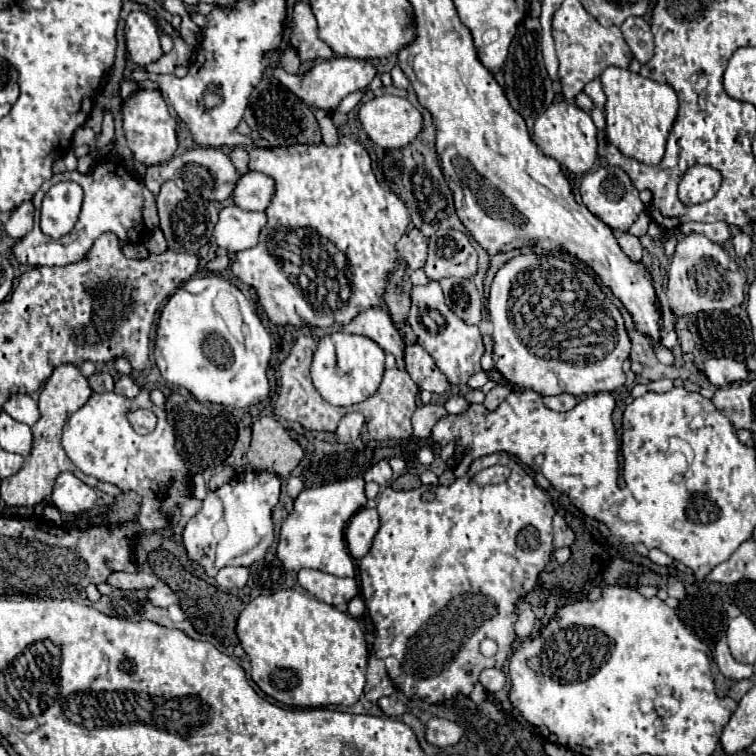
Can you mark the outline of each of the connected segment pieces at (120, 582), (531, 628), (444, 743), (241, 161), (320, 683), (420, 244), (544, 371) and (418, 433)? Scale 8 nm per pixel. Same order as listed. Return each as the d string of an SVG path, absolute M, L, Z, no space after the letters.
M111 573L107 583L115 589L151 589L157 583L153 573Z
M523 609L523 611L519 611L519 621L517 621L517 625L515 625L515 631L517 631L517 637L521 639L521 641L527 641L533 633L535 633L535 615L533 615L533 611L531 609Z
M433 717L427 723L427 741L437 745L437 747L449 747L449 745L457 745L463 737L463 727L459 727L453 721L441 719L441 717Z
M235 147L235 149L231 149L231 153L229 153L229 157L231 157L231 161L233 161L233 165L235 165L235 169L237 169L237 173L241 176L249 171L248 169L248 153L239 149L239 147Z
M293 589L261 595L241 611L237 637L251 659L251 679L283 705L353 705L363 695L367 643L359 623L333 605Z
M411 227L399 241L397 241L397 253L403 257L411 271L421 269L427 259L427 237L417 229Z
M535 253L509 259L493 279L489 315L493 321L493 357L499 357L495 367L509 383L529 387L541 395L571 393L575 397L615 391L625 383L621 365L629 357L631 341L625 333L623 317L595 279L571 263Z
M429 403L429 405L417 407L417 411L413 414L413 435L415 437L429 437L433 425L445 415L447 415L447 411L443 409L443 405Z

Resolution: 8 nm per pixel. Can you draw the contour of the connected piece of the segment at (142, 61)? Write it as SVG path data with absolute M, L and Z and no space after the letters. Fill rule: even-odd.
M143 11L129 13L125 21L125 43L131 61L139 67L147 67L163 55L157 27Z

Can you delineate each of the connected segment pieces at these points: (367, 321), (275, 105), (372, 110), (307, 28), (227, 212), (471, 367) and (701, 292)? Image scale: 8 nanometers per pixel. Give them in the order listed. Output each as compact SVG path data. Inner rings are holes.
M365 309L361 311L353 321L341 327L345 333L355 333L355 335L365 335L373 339L385 353L393 353L397 359L399 369L405 367L403 363L403 341L393 327L389 315L383 309Z
M269 75L253 89L243 119L251 129L259 129L261 137L269 139L273 147L287 147L295 143L321 143L321 131L313 111L309 107L303 111L303 103L297 101L297 97L289 89L285 89L275 77Z
M383 95L361 105L359 121L369 139L385 149L409 145L421 131L421 113L403 97Z
M299 1L291 13L293 21L293 37L291 43L299 51L301 61L311 59L331 59L333 51L327 43L323 43L317 35L317 21L309 5Z
M229 205L221 209L213 237L219 247L227 249L229 253L237 253L257 245L259 231L263 229L265 223L267 223L265 213L243 211L235 205Z
M431 281L429 285L415 285L411 293L411 313L409 323L417 339L423 347L431 347L431 357L439 371L447 377L453 387L465 385L471 375L481 371L481 357L483 357L483 339L477 325L467 325L461 321L443 301L443 291L439 283Z
M689 233L685 235L675 249L671 267L669 267L669 287L667 287L667 297L669 305L675 317L683 317L689 313L699 313L699 311L729 311L733 307L739 307L743 303L743 287L745 287L745 269L739 267L727 251L707 239L705 235L699 233ZM725 265L729 271L719 271L719 267ZM741 275L741 277L735 277Z

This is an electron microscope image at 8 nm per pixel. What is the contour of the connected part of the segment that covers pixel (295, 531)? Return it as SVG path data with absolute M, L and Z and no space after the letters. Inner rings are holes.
M361 477L301 491L279 531L279 561L291 571L317 569L335 577L355 577L355 561L345 545L345 525L361 507L365 507L365 503L367 497L363 493Z

